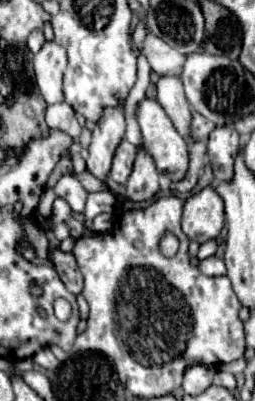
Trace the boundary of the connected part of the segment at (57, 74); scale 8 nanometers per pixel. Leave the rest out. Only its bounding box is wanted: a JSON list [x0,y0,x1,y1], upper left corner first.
[33,42,67,104]

